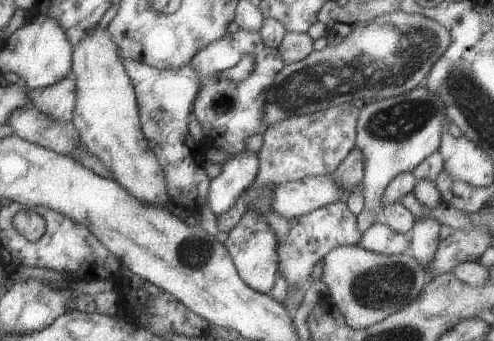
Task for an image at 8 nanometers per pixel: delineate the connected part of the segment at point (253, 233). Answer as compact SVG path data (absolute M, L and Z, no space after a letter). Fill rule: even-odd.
M250 209L241 221L228 233L225 245L234 259L239 275L249 287L261 293L270 294L274 282L279 278L278 241L270 225L258 209Z

